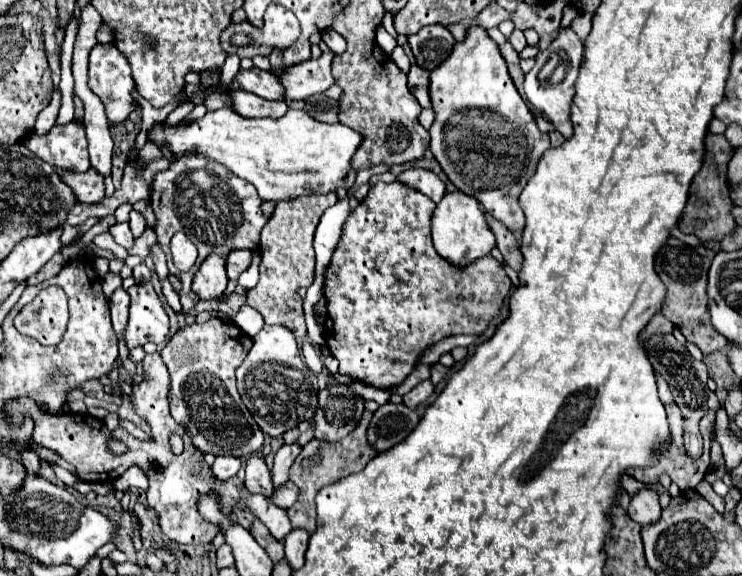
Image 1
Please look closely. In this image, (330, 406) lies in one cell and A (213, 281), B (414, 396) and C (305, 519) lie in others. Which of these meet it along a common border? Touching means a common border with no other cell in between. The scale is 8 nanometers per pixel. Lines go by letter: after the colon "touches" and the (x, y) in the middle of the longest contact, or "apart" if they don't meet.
A: apart
B: apart
C: touches (345, 436)

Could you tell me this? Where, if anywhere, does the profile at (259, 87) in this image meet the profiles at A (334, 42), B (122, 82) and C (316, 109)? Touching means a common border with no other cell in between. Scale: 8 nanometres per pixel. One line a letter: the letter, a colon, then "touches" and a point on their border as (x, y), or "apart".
A: apart
B: apart
C: apart

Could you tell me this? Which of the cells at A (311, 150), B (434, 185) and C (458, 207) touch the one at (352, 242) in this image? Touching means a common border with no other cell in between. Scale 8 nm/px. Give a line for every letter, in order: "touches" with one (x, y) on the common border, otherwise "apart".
A: apart
B: touches (417, 190)
C: touches (443, 256)

